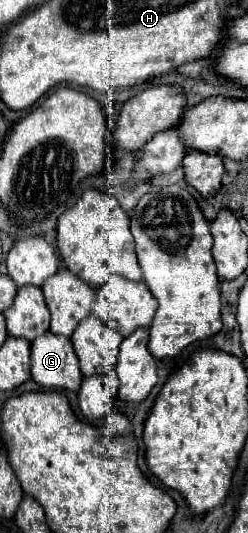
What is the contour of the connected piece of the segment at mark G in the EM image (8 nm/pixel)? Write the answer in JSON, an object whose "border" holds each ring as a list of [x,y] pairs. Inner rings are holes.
{"border":[[[51,330],[35,338],[31,342],[31,376],[45,388],[77,390],[83,374],[71,340]]]}

